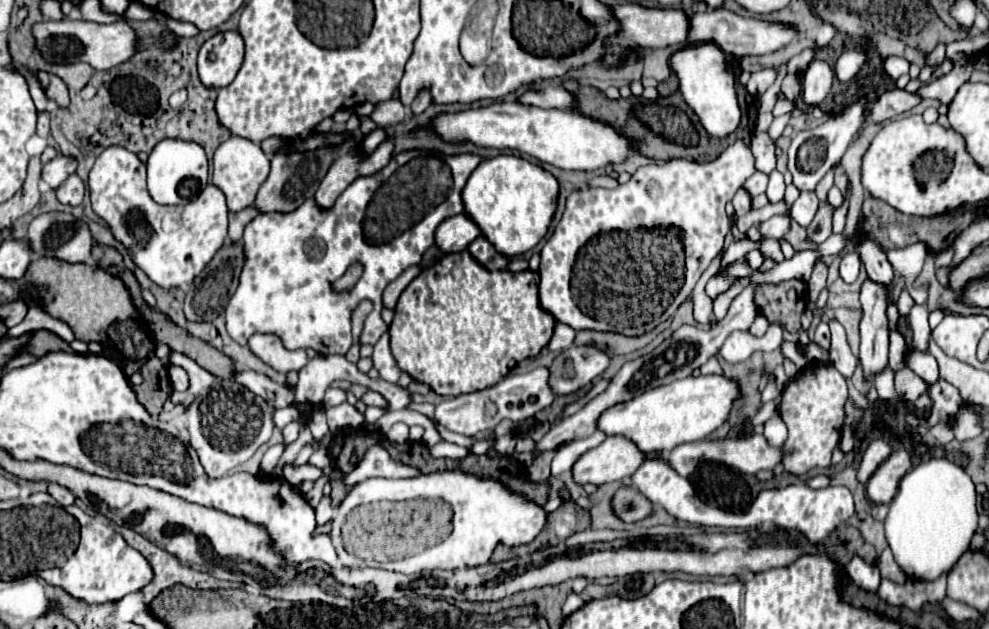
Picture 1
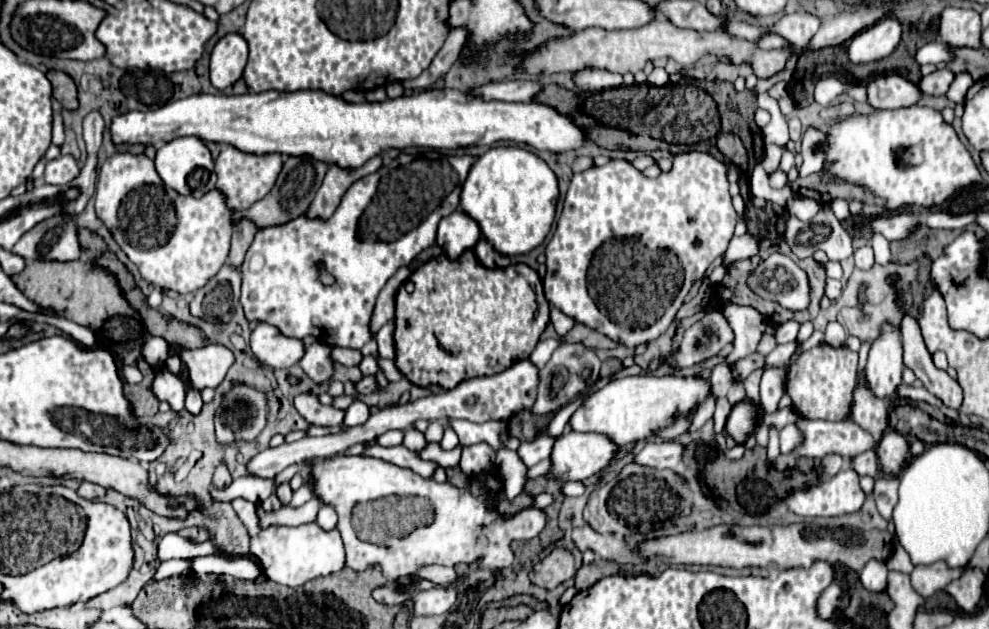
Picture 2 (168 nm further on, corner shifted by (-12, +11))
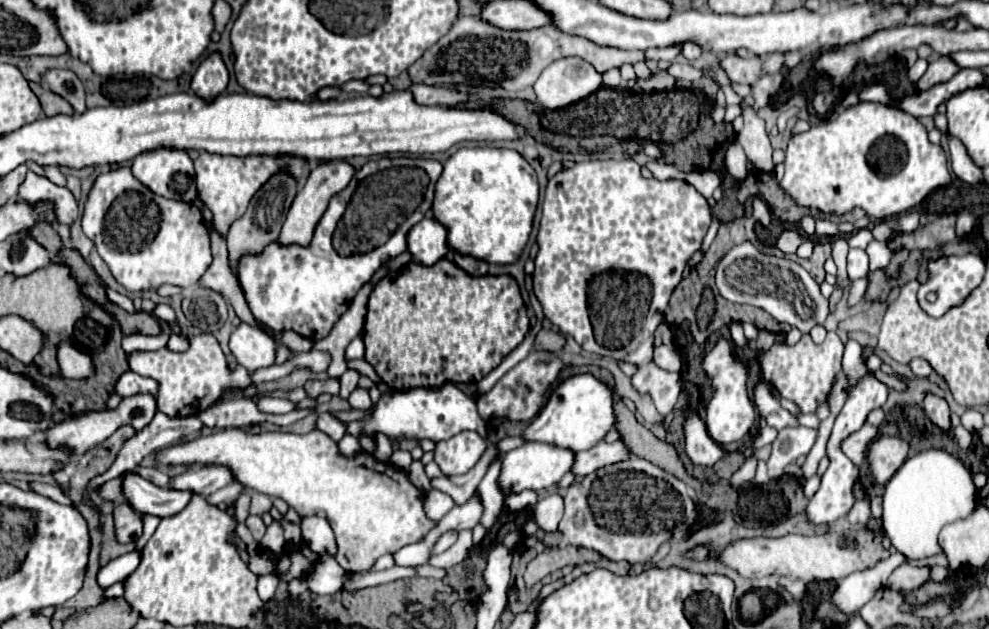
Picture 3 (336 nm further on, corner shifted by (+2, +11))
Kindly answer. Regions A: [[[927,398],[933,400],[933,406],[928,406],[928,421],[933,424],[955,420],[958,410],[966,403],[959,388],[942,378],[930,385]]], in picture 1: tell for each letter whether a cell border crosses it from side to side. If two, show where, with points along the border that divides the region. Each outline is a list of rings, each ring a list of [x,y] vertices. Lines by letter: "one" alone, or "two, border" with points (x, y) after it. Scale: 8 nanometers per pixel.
A: one

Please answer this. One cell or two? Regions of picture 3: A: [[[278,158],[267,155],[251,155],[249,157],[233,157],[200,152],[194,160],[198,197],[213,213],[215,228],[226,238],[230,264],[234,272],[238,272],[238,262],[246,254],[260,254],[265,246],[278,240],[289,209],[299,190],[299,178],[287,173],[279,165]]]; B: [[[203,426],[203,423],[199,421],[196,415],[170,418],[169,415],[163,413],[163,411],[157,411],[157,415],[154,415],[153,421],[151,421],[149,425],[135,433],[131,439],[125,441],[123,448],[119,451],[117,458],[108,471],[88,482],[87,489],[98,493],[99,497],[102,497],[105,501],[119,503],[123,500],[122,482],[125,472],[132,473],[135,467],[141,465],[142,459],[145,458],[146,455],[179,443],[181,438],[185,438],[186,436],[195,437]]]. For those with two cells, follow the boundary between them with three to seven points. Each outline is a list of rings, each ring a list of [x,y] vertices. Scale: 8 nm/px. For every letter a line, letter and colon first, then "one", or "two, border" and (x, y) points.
A: two, border (282, 168), (275, 172), (252, 195), (242, 215), (228, 227), (225, 237)
B: two, border (122, 476), (111, 478), (99, 484), (93, 490)

